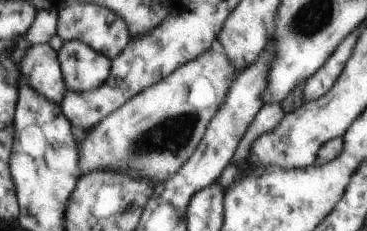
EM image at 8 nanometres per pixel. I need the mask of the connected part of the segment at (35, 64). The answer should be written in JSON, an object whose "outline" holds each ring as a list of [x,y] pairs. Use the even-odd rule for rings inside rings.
{"outline":[[[49,43],[29,46],[25,56],[20,60],[20,72],[36,94],[50,99],[54,104],[62,104],[65,100],[68,87],[65,85],[64,72],[61,70],[60,56]]]}

